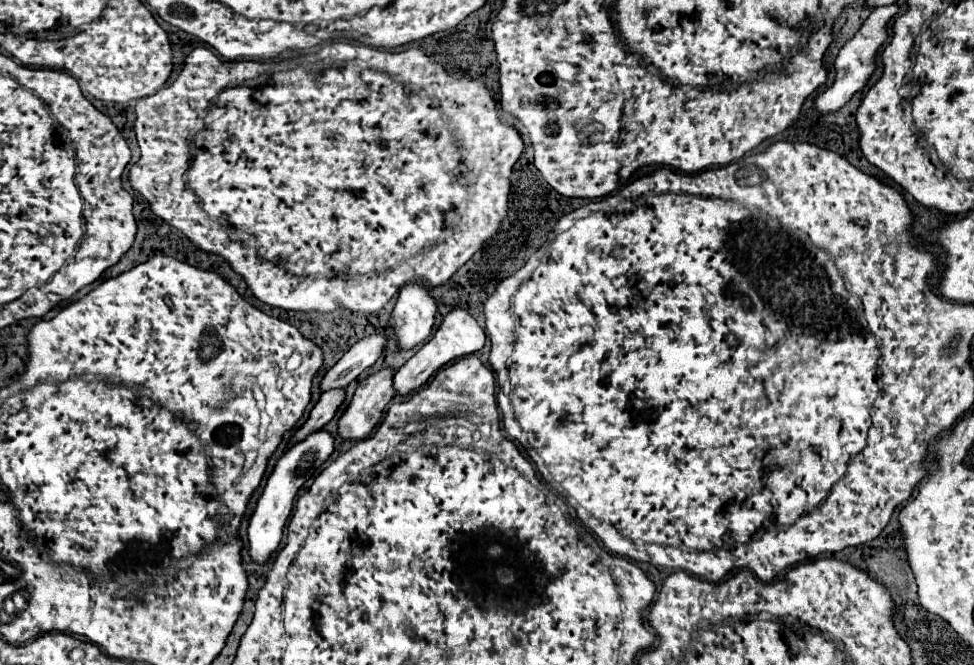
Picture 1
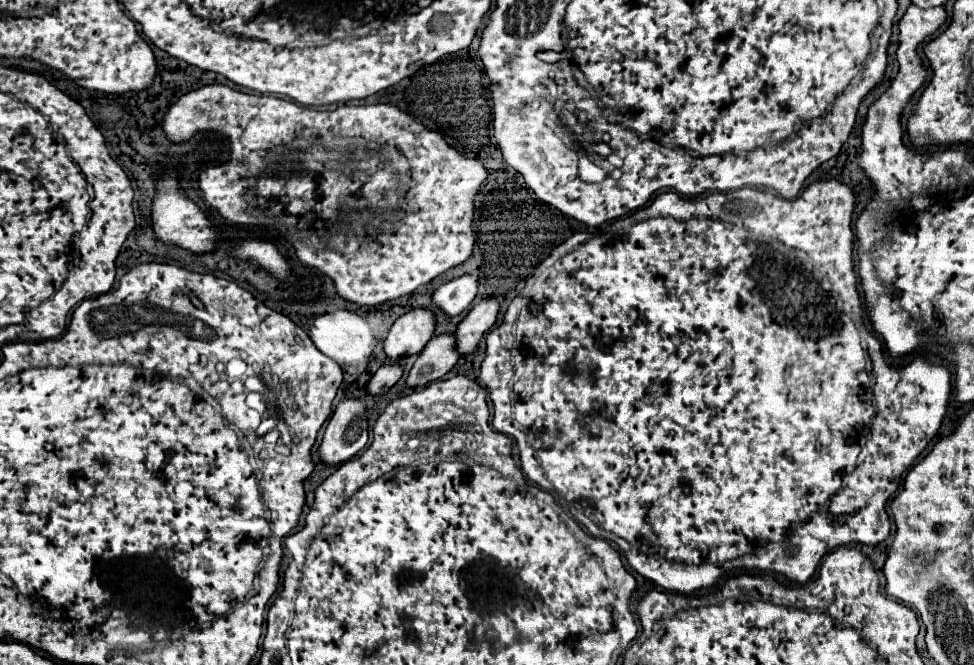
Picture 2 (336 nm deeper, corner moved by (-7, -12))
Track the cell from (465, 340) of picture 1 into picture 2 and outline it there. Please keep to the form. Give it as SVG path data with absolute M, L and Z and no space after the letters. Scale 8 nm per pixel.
M484 299L476 303L470 313L460 321L454 337L456 337L456 351L460 355L474 353L478 349L478 343L482 335L496 323L498 315L498 303L496 299Z

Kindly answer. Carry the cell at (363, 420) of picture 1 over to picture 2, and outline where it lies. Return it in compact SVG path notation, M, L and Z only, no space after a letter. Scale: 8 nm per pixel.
M454 335L432 337L408 373L408 387L426 387L432 381L442 379L458 357L460 355L454 351Z

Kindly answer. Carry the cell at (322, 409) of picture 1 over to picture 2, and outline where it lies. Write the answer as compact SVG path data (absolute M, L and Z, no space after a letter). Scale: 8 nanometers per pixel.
M382 365L372 379L366 383L366 393L368 395L382 395L386 393L398 379L402 377L402 367L400 365Z

